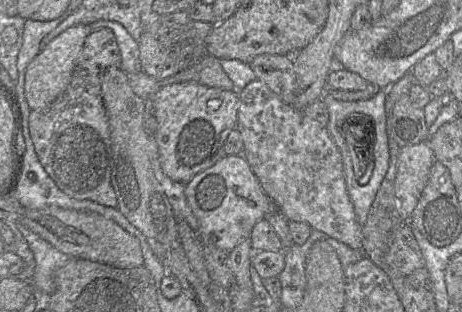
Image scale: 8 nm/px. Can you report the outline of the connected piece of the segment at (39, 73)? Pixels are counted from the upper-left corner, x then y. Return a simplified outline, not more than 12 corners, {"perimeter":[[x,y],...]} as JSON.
{"perimeter":[[87,24],[51,40],[25,73],[31,110],[66,90]]}

